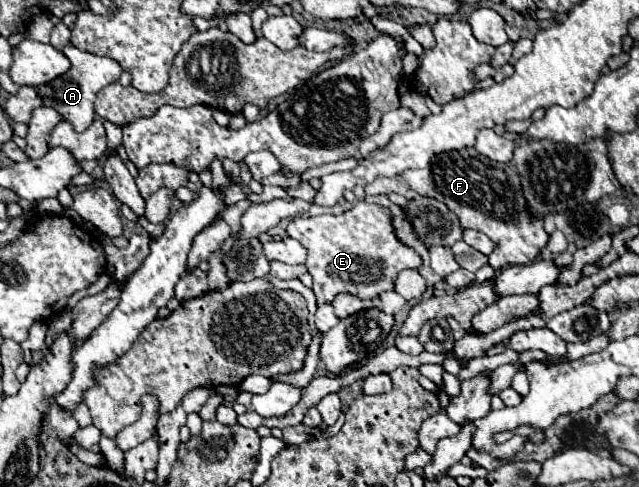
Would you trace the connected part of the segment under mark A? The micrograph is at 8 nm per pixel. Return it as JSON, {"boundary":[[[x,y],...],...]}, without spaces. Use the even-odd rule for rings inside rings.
{"boundary":[[[67,45],[63,49],[63,53],[69,55],[71,69],[65,75],[53,79],[51,83],[45,83],[45,85],[37,87],[37,93],[41,95],[45,107],[55,109],[61,115],[61,119],[69,121],[73,125],[73,129],[81,133],[95,119],[93,101],[95,101],[97,91],[101,91],[109,83],[119,81],[119,75],[121,75],[123,69],[121,69],[121,65],[117,61],[113,61],[109,57],[99,57],[99,55],[93,55],[93,53],[87,53],[87,51],[79,51],[77,47],[71,47],[71,45]]]}

